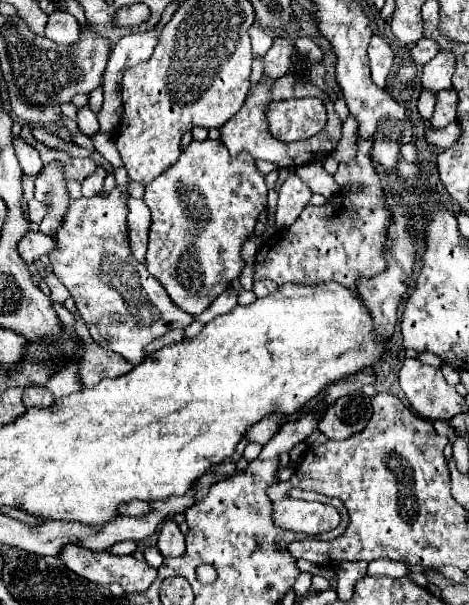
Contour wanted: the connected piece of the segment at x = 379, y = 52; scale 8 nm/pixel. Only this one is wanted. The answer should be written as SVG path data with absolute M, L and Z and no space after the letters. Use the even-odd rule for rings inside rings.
M373 35L371 37L371 43L369 43L369 61L371 61L371 77L373 77L373 83L379 85L381 89L385 87L385 81L387 81L387 75L391 71L391 65L393 65L393 51L391 47L385 43L383 37L379 35Z

